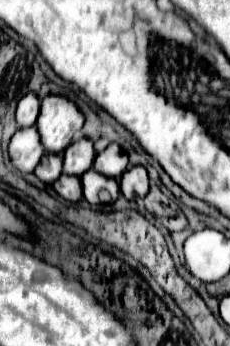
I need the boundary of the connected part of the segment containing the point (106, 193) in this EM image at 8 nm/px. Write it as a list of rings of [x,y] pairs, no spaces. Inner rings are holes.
[[[89,169],[81,177],[81,183],[83,183],[83,197],[91,205],[105,205],[105,203],[113,203],[117,199],[117,193],[119,193],[117,181],[105,177],[105,175],[99,175],[93,169]]]

